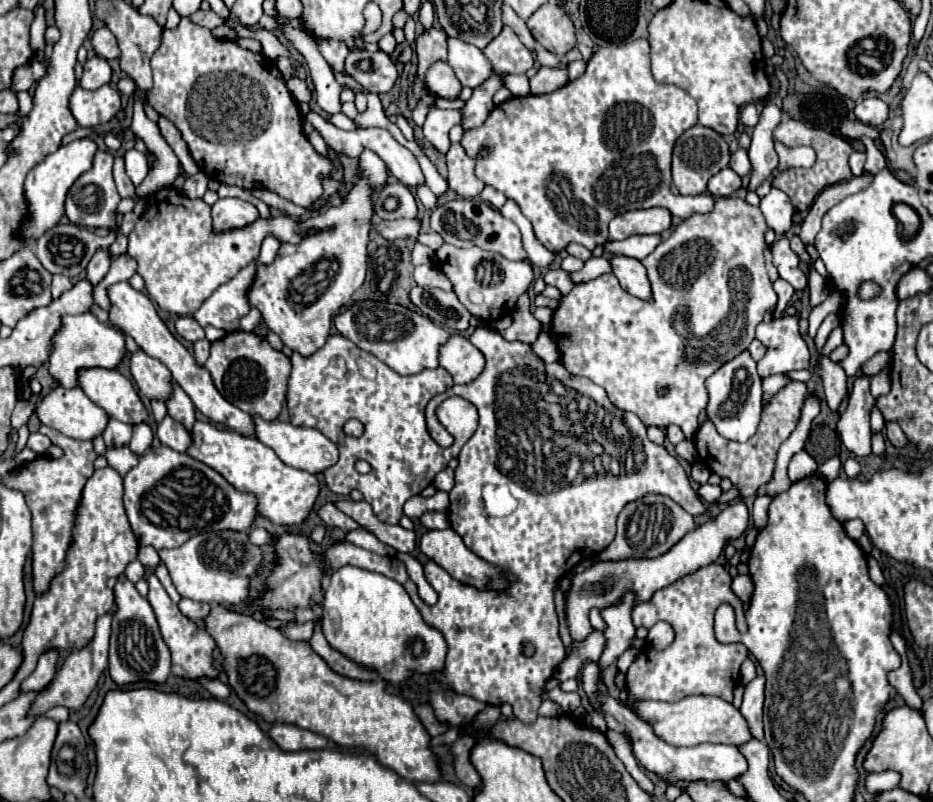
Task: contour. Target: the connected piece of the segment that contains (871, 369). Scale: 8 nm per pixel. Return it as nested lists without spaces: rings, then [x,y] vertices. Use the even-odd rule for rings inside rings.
[[[881,351],[881,353],[877,353],[877,355],[873,355],[871,359],[867,359],[863,365],[861,365],[861,373],[863,375],[877,375],[879,371],[883,371],[883,369],[887,369],[889,367],[889,355],[885,353],[885,351]]]

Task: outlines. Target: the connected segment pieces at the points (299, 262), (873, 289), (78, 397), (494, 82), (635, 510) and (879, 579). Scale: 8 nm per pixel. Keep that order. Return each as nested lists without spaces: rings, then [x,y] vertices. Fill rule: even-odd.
[[[365,149],[359,157],[359,169],[361,177],[339,207],[329,207],[325,213],[301,221],[301,229],[317,227],[321,231],[309,235],[299,245],[281,245],[271,265],[259,265],[255,283],[249,291],[249,301],[259,307],[267,327],[281,337],[285,347],[303,357],[313,355],[325,345],[333,317],[351,301],[351,295],[365,281],[369,221],[373,215],[371,193],[377,185],[385,185],[387,167],[379,155]],[[325,227],[335,229],[323,231]]]
[[[863,281],[859,285],[859,297],[861,299],[875,299],[881,293],[881,285],[877,285],[875,281]]]
[[[55,387],[55,389],[51,389],[49,395],[43,397],[43,401],[37,409],[37,417],[41,419],[43,425],[53,427],[67,437],[87,439],[87,441],[93,441],[97,435],[103,435],[107,421],[109,421],[109,415],[101,407],[97,407],[81,389],[69,391],[63,387]]]
[[[493,77],[493,79],[487,79],[481,87],[477,87],[473,91],[473,97],[467,101],[467,105],[463,107],[463,129],[469,131],[469,129],[475,129],[479,127],[487,115],[493,111],[495,103],[493,103],[493,95],[495,91],[503,87],[501,79],[499,77]]]
[[[645,495],[633,503],[627,503],[617,519],[617,537],[615,541],[599,555],[599,559],[625,559],[625,557],[657,557],[669,551],[673,543],[681,541],[685,533],[695,527],[693,517],[677,503],[663,495]]]
[[[867,557],[867,561],[869,561],[869,575],[871,575],[871,579],[873,579],[873,583],[877,583],[877,585],[883,585],[883,571],[881,571],[881,567],[879,567],[879,563],[877,563],[877,559],[875,557]]]

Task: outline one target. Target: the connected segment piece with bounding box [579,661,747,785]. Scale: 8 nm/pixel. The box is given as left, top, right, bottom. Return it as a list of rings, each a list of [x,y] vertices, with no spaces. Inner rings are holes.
[[[593,661],[583,665],[579,679],[581,679],[581,687],[587,693],[589,701],[599,705],[599,711],[603,713],[603,717],[607,721],[607,727],[611,727],[615,731],[621,731],[623,735],[629,737],[639,765],[643,765],[649,773],[657,775],[657,779],[661,779],[669,785],[679,783],[679,781],[689,781],[689,783],[695,783],[695,781],[723,781],[723,783],[729,783],[731,779],[737,779],[747,771],[747,759],[741,755],[741,751],[737,747],[703,743],[703,745],[685,749],[685,747],[675,747],[675,745],[665,743],[661,737],[655,735],[651,725],[641,721],[637,715],[633,715],[625,705],[621,705],[611,695],[599,693],[599,689],[597,689],[597,685],[601,681],[599,679],[599,667]]]

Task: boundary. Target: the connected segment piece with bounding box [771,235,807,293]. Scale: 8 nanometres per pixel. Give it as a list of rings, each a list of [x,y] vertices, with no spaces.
[[[783,235],[771,245],[773,253],[773,265],[777,267],[777,273],[781,279],[793,285],[795,291],[805,293],[807,291],[807,273],[801,267],[801,261],[797,253],[789,247],[789,239]]]

